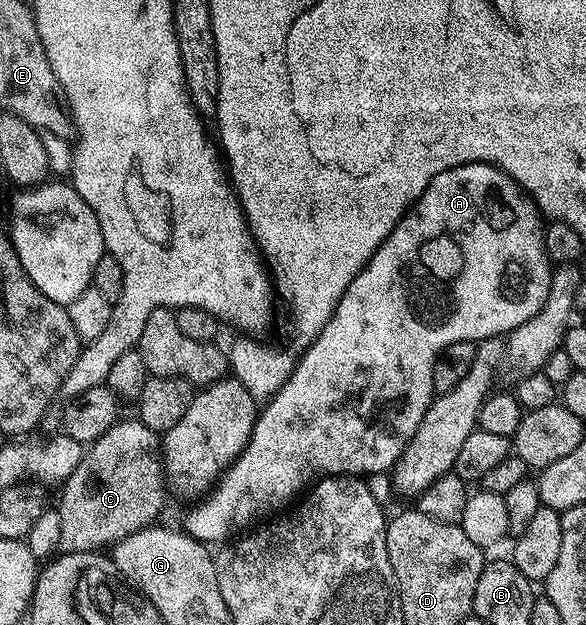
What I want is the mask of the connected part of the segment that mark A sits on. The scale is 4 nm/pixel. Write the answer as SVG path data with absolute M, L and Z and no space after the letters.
M481 161L466 163L458 167L450 167L450 171L442 171L442 175L434 175L430 187L422 191L420 198L404 214L404 218L394 227L391 235L378 247L378 251L374 251L374 255L366 263L366 267L362 267L354 283L346 287L346 295L338 299L338 307L334 307L334 315L330 315L326 327L322 327L322 331L308 348L299 354L298 360L293 364L290 379L286 379L281 389L265 404L268 406L265 409L263 406L259 410L256 426L246 447L236 456L236 460L220 474L218 483L211 486L212 494L201 505L194 506L185 515L184 525L182 524L183 532L190 534L195 541L224 543L233 535L247 530L253 523L263 522L287 510L288 501L295 502L305 490L326 477L384 473L387 469L389 472L404 453L404 448L410 443L414 431L418 431L422 423L422 415L426 415L426 411L432 405L434 400L432 376L434 375L434 359L437 355L446 347L450 347L450 343L459 341L479 343L487 337L507 335L525 319L538 315L541 304L548 300L554 265L548 260L548 252L544 246L544 227L542 214L532 202L531 197L524 192L517 181L510 179L510 175L506 175L495 165L487 165Z

